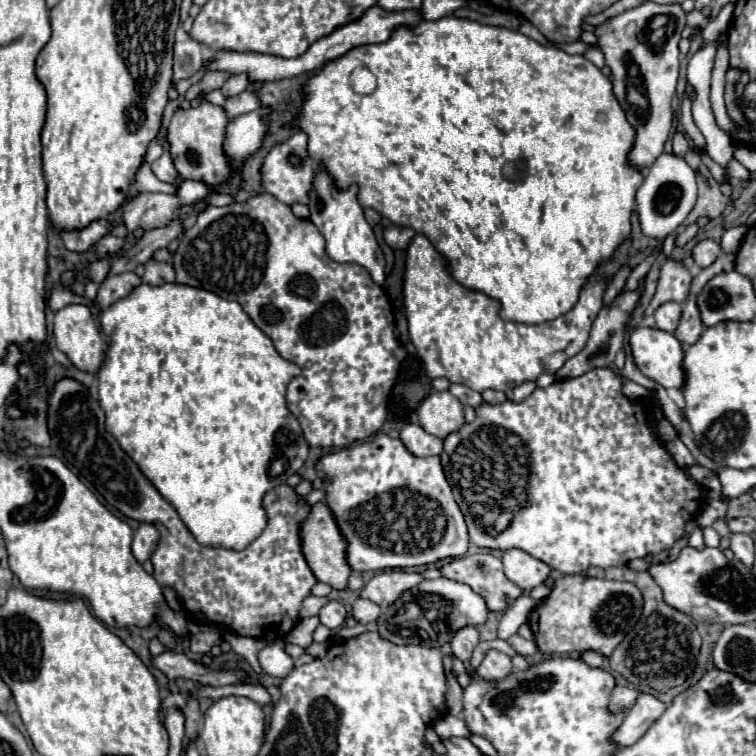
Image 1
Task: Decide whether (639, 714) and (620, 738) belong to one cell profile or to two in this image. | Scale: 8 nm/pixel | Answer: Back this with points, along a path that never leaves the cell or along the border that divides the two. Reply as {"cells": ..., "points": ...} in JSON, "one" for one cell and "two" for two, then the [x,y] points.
{"cells":"one","points":[[628,727]]}

